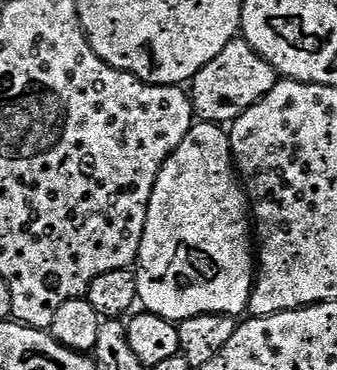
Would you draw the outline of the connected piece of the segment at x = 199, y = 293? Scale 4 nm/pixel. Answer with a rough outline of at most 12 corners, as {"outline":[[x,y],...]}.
{"outline":[[194,123],[163,162],[140,307],[248,309],[255,248],[229,133]]}

